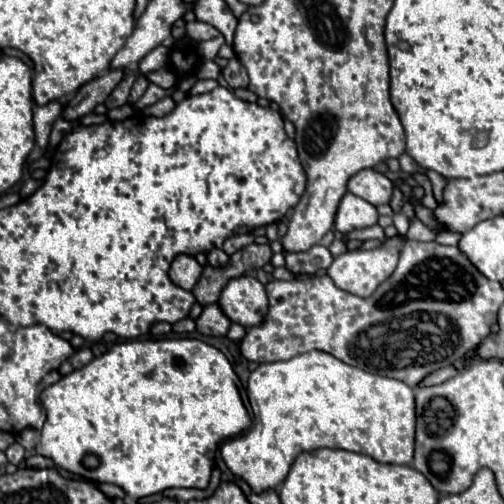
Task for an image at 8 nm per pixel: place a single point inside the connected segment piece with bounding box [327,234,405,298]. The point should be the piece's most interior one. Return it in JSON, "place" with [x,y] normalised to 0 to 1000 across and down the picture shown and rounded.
{"place":[714,542]}

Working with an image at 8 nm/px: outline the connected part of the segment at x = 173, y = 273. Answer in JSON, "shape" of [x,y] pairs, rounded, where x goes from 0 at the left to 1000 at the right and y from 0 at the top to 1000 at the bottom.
{"shape":[[[371,504],[351,508],[339,524],[339,536],[335,536],[339,560],[363,575],[383,575],[383,567],[391,563],[399,544],[403,544],[403,532],[395,528],[395,520]]]}

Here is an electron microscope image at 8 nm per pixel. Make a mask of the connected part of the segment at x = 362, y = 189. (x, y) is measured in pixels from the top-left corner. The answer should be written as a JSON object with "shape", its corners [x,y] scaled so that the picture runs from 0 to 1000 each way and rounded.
{"shape":[[[728,333],[728,337],[716,337],[692,353],[688,377],[696,385],[736,401],[740,409],[748,409],[748,405],[772,401],[776,381],[780,381],[780,361],[768,349],[760,349],[756,341]]]}

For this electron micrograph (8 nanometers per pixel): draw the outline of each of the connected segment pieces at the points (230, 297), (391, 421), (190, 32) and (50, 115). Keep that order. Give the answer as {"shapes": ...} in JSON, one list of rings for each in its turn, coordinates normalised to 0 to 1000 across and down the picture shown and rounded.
{"shapes":[[[[478,548],[442,571],[431,603],[458,639],[498,651],[522,643],[522,627],[530,623],[530,575],[510,552]]],[[[617,694],[562,718],[514,722],[498,738],[490,760],[490,784],[500,810],[498,853],[486,861],[446,873],[438,905],[450,929],[478,944],[502,976],[546,972],[569,944],[581,913],[609,893],[629,889],[677,889],[712,901],[728,901],[748,917],[768,921],[815,921],[819,917],[819,873],[823,873],[823,790],[819,770],[796,754],[720,738],[716,730],[692,726],[665,706]]],[[[375,44],[371,52],[367,52],[367,63],[371,63],[371,71],[375,75],[383,75],[387,83],[403,83],[403,79],[419,79],[419,75],[431,75],[438,63],[427,56],[427,52],[419,52],[419,48],[407,48],[407,44]]],[[[97,202],[89,210],[65,210],[65,254],[69,254],[69,290],[89,298],[97,262],[105,242],[121,230],[121,206],[117,202]]]]}

